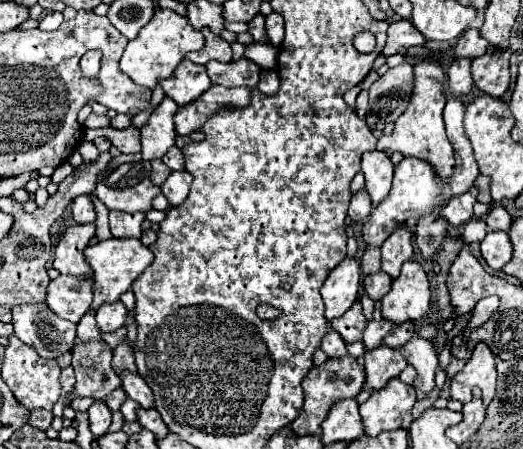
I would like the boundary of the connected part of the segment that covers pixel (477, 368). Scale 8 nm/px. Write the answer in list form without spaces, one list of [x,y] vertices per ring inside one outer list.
[[[478,344],[464,370],[452,380],[450,396],[466,404],[472,400],[472,388],[480,388],[484,406],[488,406],[496,398],[496,384],[498,372],[494,364],[494,354],[486,344]]]

